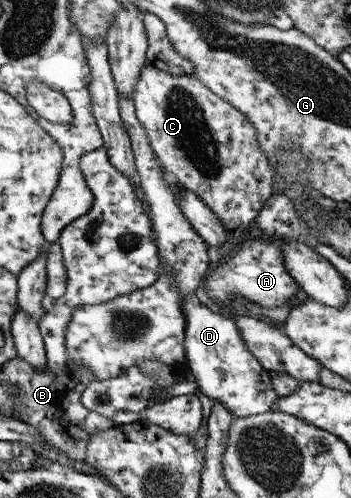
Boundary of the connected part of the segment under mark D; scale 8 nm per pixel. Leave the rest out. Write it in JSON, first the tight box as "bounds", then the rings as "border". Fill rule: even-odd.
{"bounds":[183,294,279,419],"border":[[[188,294],[183,299],[183,314],[186,318],[185,352],[187,367],[190,368],[191,373],[196,378],[196,384],[200,387],[201,392],[212,401],[217,401],[229,409],[234,419],[258,415],[267,411],[278,411],[277,399],[279,395],[272,389],[271,373],[264,369],[248,351],[234,320],[211,311],[198,300],[196,294]]]}

